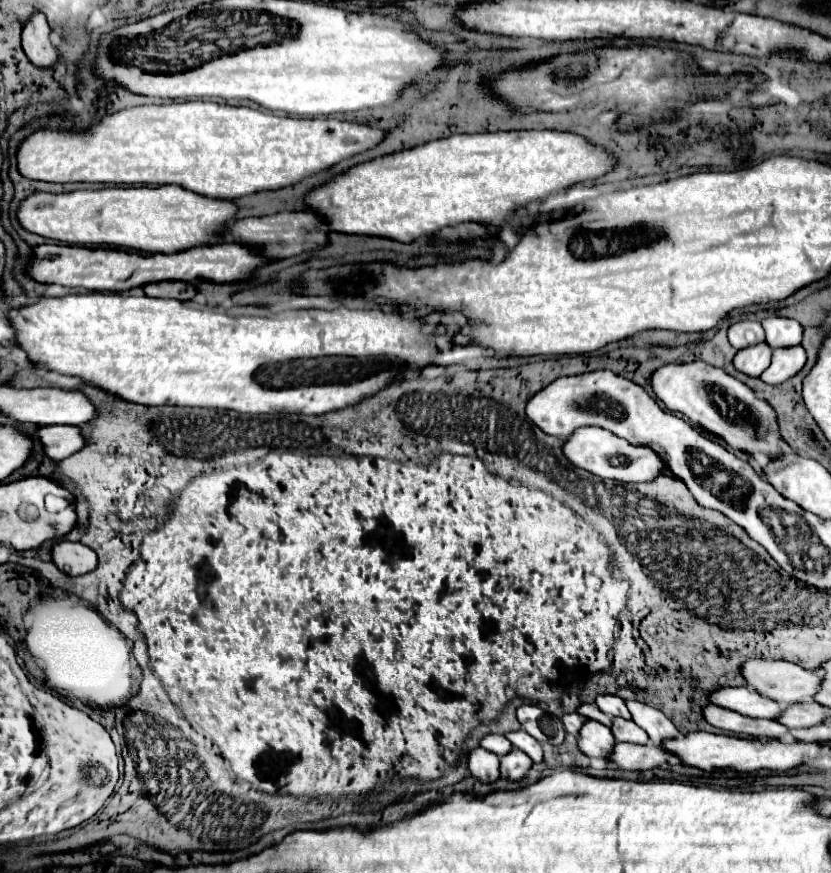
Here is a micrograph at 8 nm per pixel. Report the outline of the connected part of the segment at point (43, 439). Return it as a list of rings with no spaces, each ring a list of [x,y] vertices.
[[[52,425],[52,427],[40,427],[38,439],[44,445],[46,457],[54,461],[62,461],[64,457],[76,453],[84,445],[84,437],[78,427],[70,425]]]

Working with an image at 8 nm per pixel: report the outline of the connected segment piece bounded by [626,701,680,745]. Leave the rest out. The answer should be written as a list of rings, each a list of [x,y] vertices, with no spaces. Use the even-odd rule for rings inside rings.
[[[626,701],[630,713],[632,713],[632,721],[636,725],[640,725],[650,741],[654,745],[660,745],[660,741],[664,737],[678,737],[678,729],[674,727],[674,723],[656,707],[648,705],[648,703],[642,703],[642,701]]]

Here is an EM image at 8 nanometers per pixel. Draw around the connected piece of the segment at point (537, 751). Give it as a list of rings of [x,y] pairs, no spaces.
[[[520,729],[520,731],[514,731],[514,733],[506,733],[506,739],[508,739],[516,749],[524,751],[534,763],[540,763],[540,761],[542,761],[542,747],[540,747],[540,743],[538,743],[534,737],[530,737],[528,733],[524,733],[522,729]]]

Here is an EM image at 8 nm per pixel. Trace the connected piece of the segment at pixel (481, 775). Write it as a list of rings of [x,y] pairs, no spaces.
[[[476,747],[468,753],[468,769],[478,781],[496,781],[500,777],[500,761],[498,755],[492,751],[486,751],[482,747]]]

